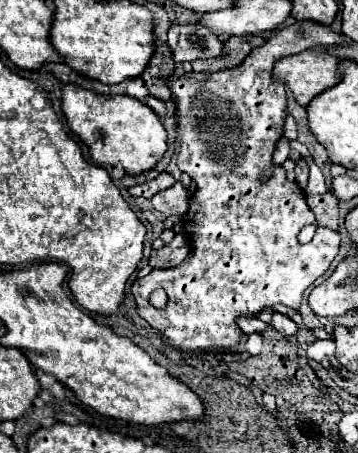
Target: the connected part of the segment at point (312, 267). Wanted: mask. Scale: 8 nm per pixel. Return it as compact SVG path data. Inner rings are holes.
M294 22L284 30L276 30L274 36L262 46L254 48L248 58L232 70L216 74L182 74L170 76L170 90L176 98L178 116L178 168L198 184L190 210L184 216L184 228L190 244L194 246L192 258L184 260L176 268L152 270L148 276L138 278L132 284L132 296L136 300L138 314L158 332L162 332L174 348L180 350L210 350L210 348L232 348L240 340L240 328L236 326L238 316L256 316L266 306L284 304L298 310L306 288L310 288L330 268L340 248L340 234L322 226L316 226L312 242L300 244L298 234L306 224L316 224L316 216L306 204L306 196L296 182L286 178L282 166L274 168L268 182L260 182L260 174L272 166L272 152L276 142L282 138L282 126L286 118L286 92L284 84L272 76L274 62L284 56L304 52L312 46L340 44L342 34L332 32L330 26L316 22ZM156 288L164 288L168 304L158 310L150 304L150 294Z

